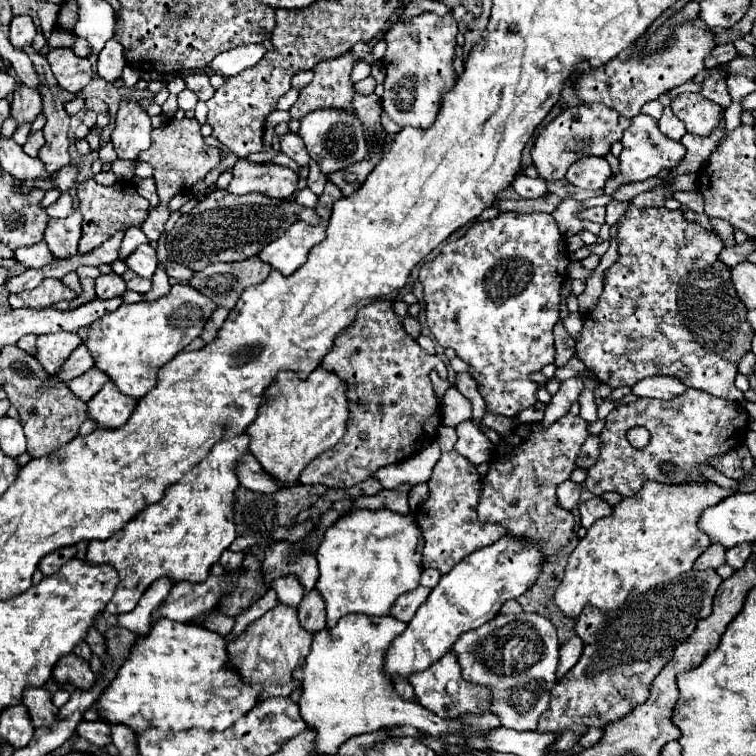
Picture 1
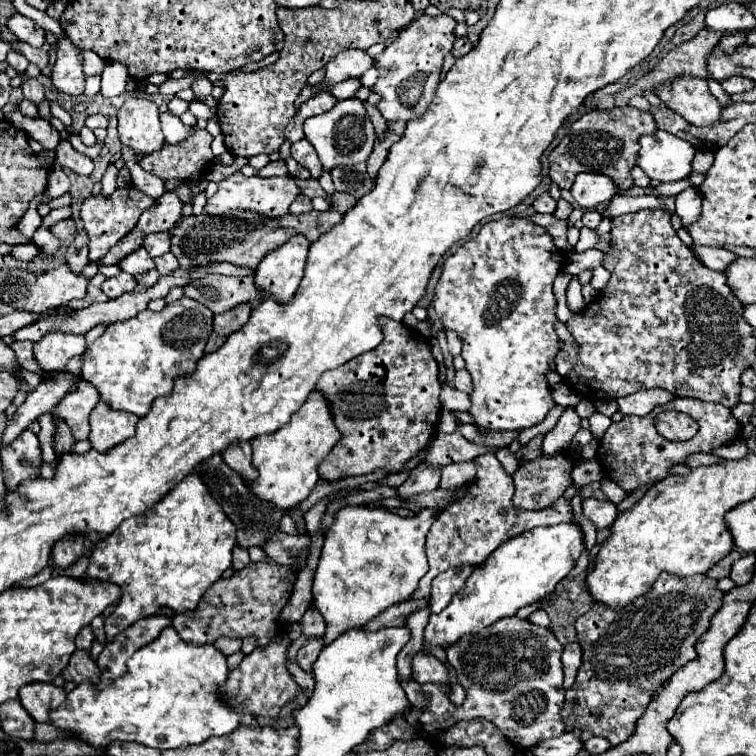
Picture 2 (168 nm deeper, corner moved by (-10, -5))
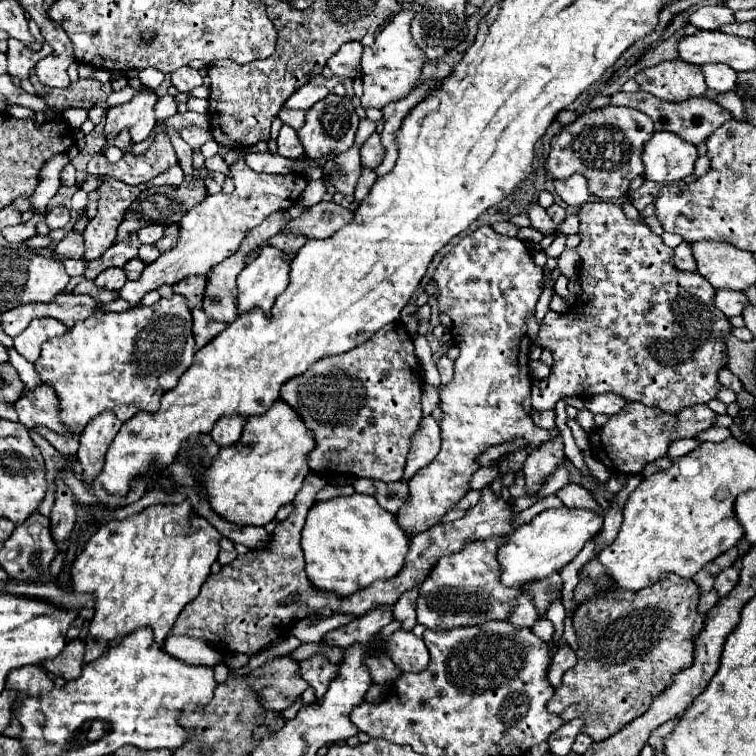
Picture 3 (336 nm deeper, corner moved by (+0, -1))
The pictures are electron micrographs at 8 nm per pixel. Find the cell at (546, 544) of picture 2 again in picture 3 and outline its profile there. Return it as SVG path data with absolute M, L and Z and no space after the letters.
M551 508L537 514L529 524L519 526L505 546L499 548L499 564L501 564L501 582L505 586L525 586L531 580L545 578L553 572L559 572L565 564L569 564L603 528L603 516L595 510L579 510L579 508Z

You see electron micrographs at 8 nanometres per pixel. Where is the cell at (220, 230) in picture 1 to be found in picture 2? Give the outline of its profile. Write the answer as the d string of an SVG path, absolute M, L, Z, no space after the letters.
M333 208L327 212L312 210L307 214L285 214L283 218L259 218L259 214L249 210L235 210L235 214L199 214L189 216L179 222L171 238L171 252L177 256L181 266L209 266L211 262L229 262L235 266L257 270L263 256L283 242L287 242L293 234L305 234L311 242L315 242L321 234L329 232L335 224L341 222L341 214Z

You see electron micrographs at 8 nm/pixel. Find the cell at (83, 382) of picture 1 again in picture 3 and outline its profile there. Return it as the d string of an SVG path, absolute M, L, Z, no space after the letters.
M43 384L43 386L29 390L13 406L19 414L19 422L25 424L27 428L43 424L59 434L65 434L67 428L59 420L57 404L59 404L59 400L57 400L57 394L53 394L53 388Z

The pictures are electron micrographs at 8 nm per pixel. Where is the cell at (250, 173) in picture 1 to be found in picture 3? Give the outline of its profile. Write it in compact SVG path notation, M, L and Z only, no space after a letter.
M239 154L237 160L231 164L231 178L235 182L235 190L231 194L209 194L205 202L189 210L185 218L181 218L179 222L177 246L169 252L163 252L155 262L145 266L139 280L127 282L119 290L123 300L127 300L131 306L137 306L147 292L163 284L175 284L193 274L207 274L217 262L237 252L241 240L251 228L259 226L269 214L277 210L289 210L299 200L299 196L307 186L307 178L299 174L279 176L279 174L253 172L245 164L243 154Z

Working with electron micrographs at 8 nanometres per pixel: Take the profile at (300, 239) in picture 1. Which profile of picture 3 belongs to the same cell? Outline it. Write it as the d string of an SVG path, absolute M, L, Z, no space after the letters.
M271 246L259 250L259 254L243 268L237 278L239 314L261 308L269 316L275 298L289 284L289 262L283 260L283 252Z

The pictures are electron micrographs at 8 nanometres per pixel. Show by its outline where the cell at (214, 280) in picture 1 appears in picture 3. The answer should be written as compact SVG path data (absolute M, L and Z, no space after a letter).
M205 276L185 278L185 282L177 282L177 284L173 284L173 292L185 296L189 308L201 308L203 290L205 290Z

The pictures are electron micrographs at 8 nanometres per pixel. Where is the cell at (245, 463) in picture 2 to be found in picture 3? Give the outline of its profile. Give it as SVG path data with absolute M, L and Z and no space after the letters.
M241 416L221 418L221 420L217 420L217 424L213 426L211 436L213 436L213 440L215 440L221 448L223 448L223 446L229 446L229 444L233 444L233 442L239 440L241 430L243 430L243 424L245 424L245 418L241 418Z

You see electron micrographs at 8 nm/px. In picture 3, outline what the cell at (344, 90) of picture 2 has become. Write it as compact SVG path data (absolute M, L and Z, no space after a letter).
M305 84L301 86L301 90L297 90L295 94L289 96L289 102L285 102L283 108L287 110L309 110L315 102L319 102L321 98L325 98L329 94L329 90L325 86L313 86L313 84Z

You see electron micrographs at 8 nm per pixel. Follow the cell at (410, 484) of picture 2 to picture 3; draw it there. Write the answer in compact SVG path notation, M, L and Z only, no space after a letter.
M423 416L419 422L419 428L411 440L411 450L407 456L407 466L405 466L405 480L409 480L409 476L415 476L423 466L427 466L429 462L433 462L433 458L437 456L439 450L439 438L441 430L439 424L435 422L433 416Z

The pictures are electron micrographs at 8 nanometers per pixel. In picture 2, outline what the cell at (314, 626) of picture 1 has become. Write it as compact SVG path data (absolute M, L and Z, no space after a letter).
M309 638L309 640L305 642L305 646L301 646L301 650L299 650L299 654L297 654L299 666L301 666L303 670L311 672L311 664L317 660L319 652L323 650L323 646L325 646L325 640L323 640L323 638Z

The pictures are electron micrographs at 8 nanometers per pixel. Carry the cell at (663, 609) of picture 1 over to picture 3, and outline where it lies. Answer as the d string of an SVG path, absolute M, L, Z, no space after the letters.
M667 574L649 588L617 590L609 592L605 598L593 598L579 604L573 616L573 626L579 642L577 666L563 674L563 684L549 700L549 710L553 714L559 714L565 722L583 718L583 732L591 736L593 742L601 742L617 734L631 720L645 714L653 698L673 682L673 676L693 664L693 644L705 624L703 616L697 612L699 598L701 592L697 590L697 584L693 580L685 580L677 574Z

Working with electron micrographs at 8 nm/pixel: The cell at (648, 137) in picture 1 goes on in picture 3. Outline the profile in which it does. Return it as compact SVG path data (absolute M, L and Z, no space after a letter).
M655 132L643 150L645 178L655 182L683 180L693 174L697 158L697 146L691 142L677 138L677 134Z

